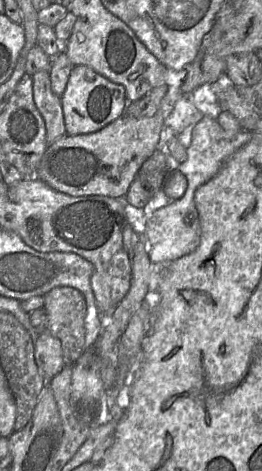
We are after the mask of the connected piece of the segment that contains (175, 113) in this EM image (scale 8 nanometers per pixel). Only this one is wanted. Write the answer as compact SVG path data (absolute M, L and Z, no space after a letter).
M187 68L180 71L167 70L164 76L164 83L168 86L168 91L159 108L160 113L166 119L158 149L166 145L168 138L179 139L188 126L194 126L205 116L190 97L181 92L181 85L186 76Z

